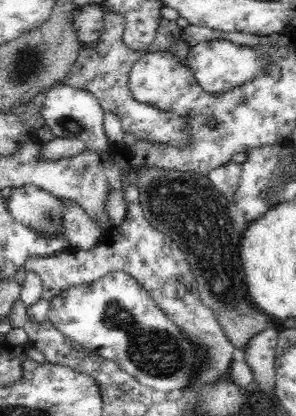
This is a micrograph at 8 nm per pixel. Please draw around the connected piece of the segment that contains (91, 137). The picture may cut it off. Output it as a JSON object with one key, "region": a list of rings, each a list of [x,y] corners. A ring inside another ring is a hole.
{"region":[[[66,85],[52,87],[44,96],[40,112],[45,125],[50,127],[55,138],[78,138],[87,143],[87,148],[95,151],[104,151],[109,145],[103,126],[105,112],[96,100],[96,96],[90,91]]]}

